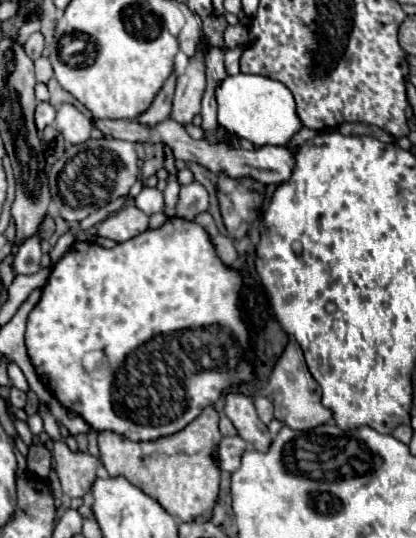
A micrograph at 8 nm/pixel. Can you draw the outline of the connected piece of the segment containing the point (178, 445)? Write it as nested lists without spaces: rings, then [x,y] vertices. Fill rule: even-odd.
[[[209,406],[181,432],[159,438],[157,442],[131,442],[115,432],[99,432],[101,462],[109,476],[127,478],[181,522],[207,522],[213,516],[213,506],[217,502],[221,482],[221,472],[213,456],[219,436],[219,414],[213,406]]]

